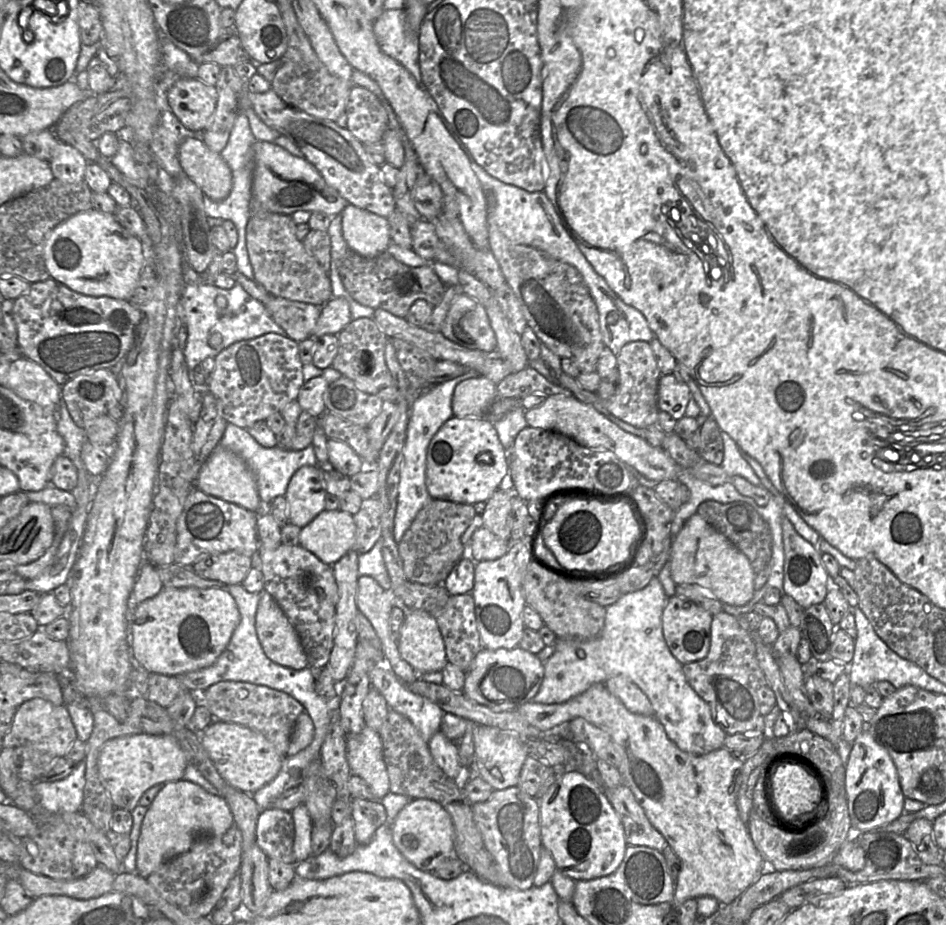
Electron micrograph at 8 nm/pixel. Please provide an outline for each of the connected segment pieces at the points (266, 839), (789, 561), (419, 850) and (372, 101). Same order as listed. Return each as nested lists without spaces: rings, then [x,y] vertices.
[[[268,808],[257,821],[256,844],[268,858],[296,864],[293,854],[295,827],[291,811]]]
[[[783,515],[782,518],[783,546],[784,546],[784,591],[804,609],[823,603],[828,593],[828,574],[823,562],[822,554],[814,545],[805,540],[796,530],[791,521]]]
[[[412,799],[396,816],[392,839],[400,853],[417,869],[434,872],[454,854],[454,827],[451,816],[435,800]]]
[[[352,85],[345,109],[347,129],[362,143],[382,141],[389,127],[387,111],[370,90]]]

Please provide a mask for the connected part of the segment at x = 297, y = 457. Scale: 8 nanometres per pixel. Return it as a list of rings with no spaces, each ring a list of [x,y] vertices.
[[[227,423],[219,445],[233,451],[243,459],[255,475],[261,501],[266,503],[271,503],[278,496],[285,496],[288,484],[299,468],[303,466],[316,466],[318,464],[312,445],[300,451],[283,450],[278,446],[265,448],[246,429],[231,423]]]

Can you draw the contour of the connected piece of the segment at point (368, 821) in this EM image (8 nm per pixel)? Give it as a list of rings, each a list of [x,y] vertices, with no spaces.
[[[353,797],[351,816],[357,843],[367,845],[371,842],[376,830],[386,823],[387,812],[379,801]]]

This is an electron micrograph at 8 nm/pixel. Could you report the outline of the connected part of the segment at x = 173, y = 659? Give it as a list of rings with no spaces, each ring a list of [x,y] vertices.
[[[163,588],[135,610],[131,625],[134,658],[151,674],[178,676],[211,666],[225,650],[240,622],[232,595],[219,588]]]

